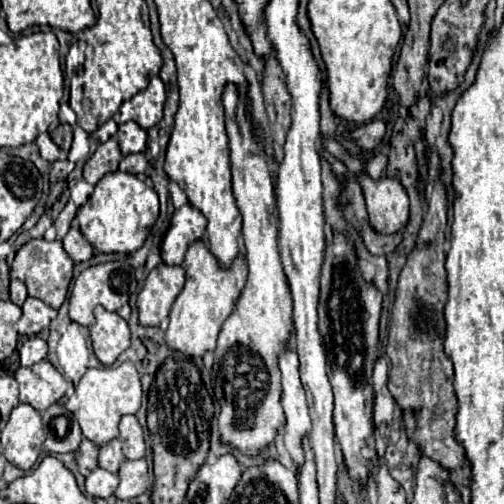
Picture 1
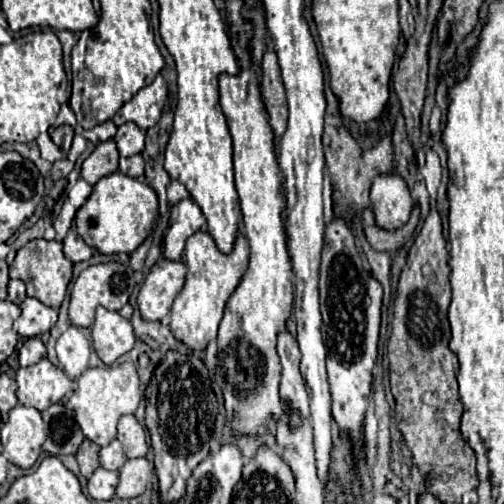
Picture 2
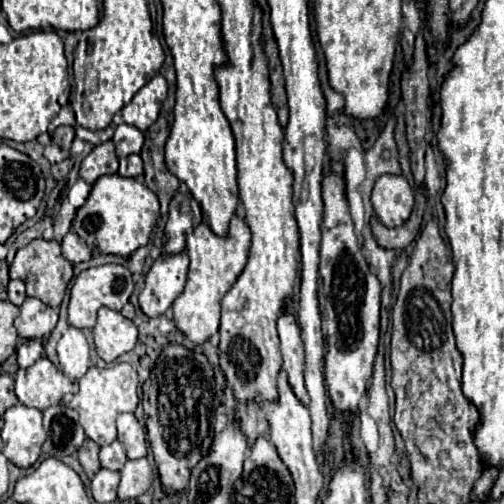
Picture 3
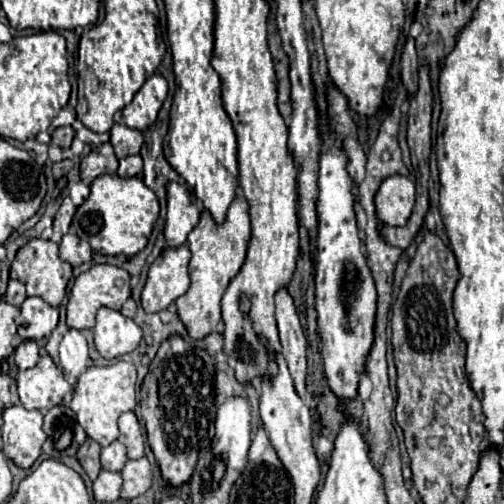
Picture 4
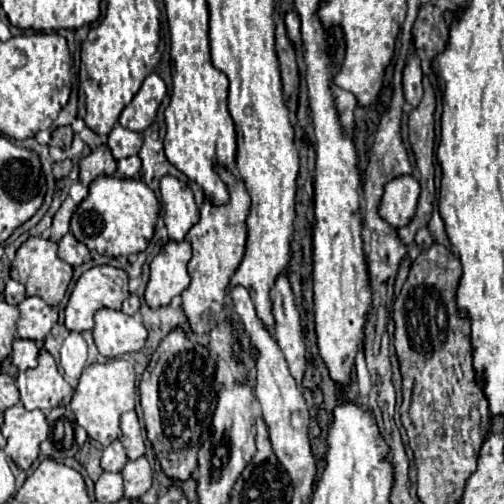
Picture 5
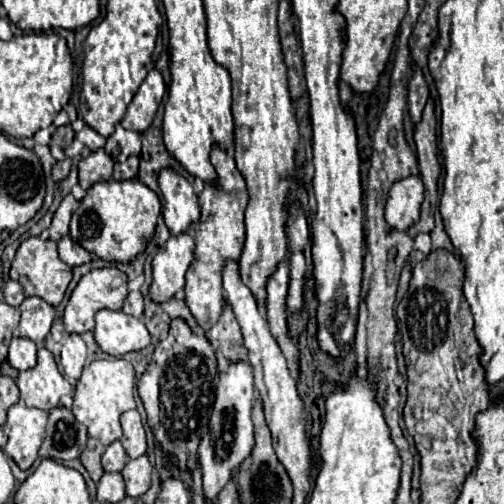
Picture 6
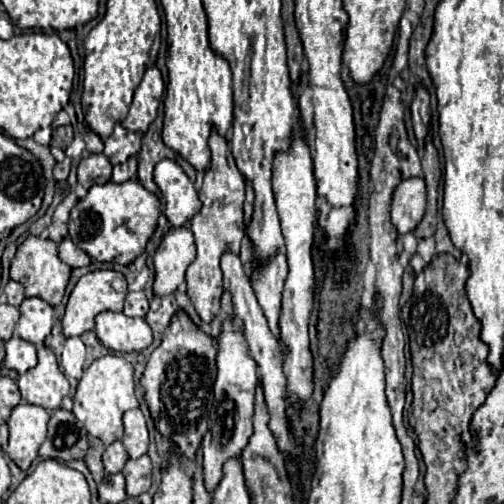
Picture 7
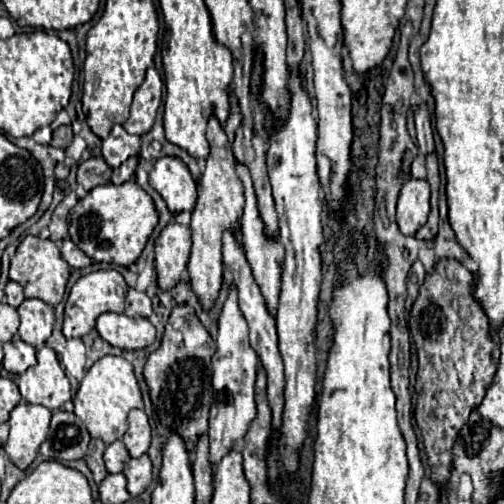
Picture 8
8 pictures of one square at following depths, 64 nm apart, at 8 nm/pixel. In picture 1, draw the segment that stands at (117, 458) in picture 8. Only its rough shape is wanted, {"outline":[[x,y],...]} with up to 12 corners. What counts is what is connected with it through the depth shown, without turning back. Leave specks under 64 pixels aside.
{"outline":[[118,438],[100,446],[100,468],[118,472],[124,454]]}

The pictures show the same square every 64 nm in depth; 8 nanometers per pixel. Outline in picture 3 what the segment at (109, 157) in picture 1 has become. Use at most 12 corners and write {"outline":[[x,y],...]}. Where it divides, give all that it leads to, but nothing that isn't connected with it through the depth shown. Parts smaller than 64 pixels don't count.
{"outline":[[114,142],[96,146],[80,166],[80,176],[94,184],[118,172]]}

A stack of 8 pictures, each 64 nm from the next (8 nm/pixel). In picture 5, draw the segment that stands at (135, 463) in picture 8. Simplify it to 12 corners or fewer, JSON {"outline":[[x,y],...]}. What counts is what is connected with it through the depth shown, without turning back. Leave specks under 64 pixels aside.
{"outline":[[144,456],[124,466],[124,498],[140,498],[152,484]]}

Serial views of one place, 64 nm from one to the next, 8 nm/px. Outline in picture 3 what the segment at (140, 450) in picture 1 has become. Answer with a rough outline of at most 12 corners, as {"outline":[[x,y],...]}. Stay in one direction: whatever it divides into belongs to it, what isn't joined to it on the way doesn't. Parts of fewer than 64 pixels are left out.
{"outline":[[134,414],[118,416],[128,458],[146,456],[146,430]]}

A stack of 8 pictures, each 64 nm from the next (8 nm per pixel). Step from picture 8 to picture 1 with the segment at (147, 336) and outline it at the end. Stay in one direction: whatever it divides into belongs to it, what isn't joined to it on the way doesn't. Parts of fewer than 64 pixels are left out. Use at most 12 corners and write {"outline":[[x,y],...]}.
{"outline":[[96,306],[90,326],[94,354],[104,366],[130,346],[128,324]]}

